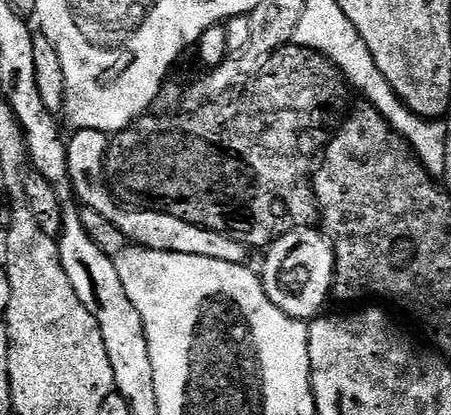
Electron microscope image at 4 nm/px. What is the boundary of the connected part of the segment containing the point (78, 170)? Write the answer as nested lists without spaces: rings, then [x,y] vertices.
[[[82,128],[76,129],[72,135],[73,137],[68,137],[65,146],[71,188],[77,191],[78,198],[82,200],[80,203],[84,207],[103,214],[103,218],[110,220],[123,233],[126,241],[147,250],[209,257],[212,260],[222,261],[224,264],[234,266],[244,265],[248,261],[249,252],[246,245],[240,244],[238,240],[232,240],[230,236],[212,232],[203,226],[195,226],[191,222],[180,220],[166,212],[156,210],[124,212],[120,208],[122,205],[115,199],[114,193],[108,187],[103,186],[105,180],[105,149],[109,147],[110,137],[99,130],[83,130]]]

